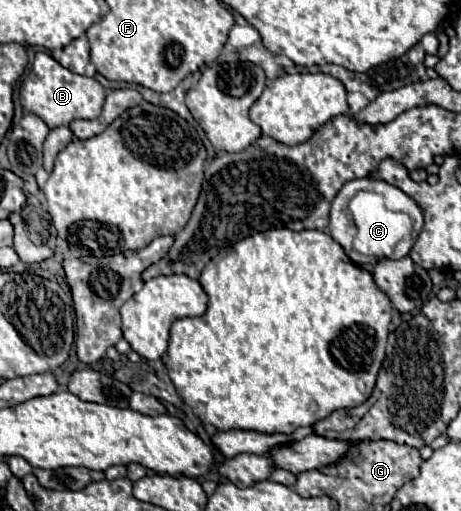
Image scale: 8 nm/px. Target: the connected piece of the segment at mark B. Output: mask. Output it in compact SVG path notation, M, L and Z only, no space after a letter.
M46 52L36 54L32 70L20 86L22 108L40 116L48 124L48 128L68 126L76 118L84 118L84 120L98 118L102 112L104 96L106 96L106 90L102 88L102 84L98 80L66 70Z

